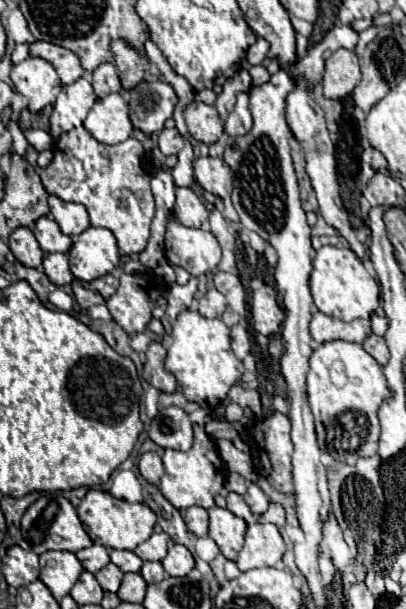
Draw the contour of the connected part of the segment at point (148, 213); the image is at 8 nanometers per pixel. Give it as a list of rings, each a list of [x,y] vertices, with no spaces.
[[[80,126],[58,138],[54,146],[54,158],[48,166],[40,168],[36,162],[37,157],[38,153],[30,146],[26,159],[40,176],[48,194],[66,202],[84,204],[90,214],[90,224],[112,230],[122,254],[136,256],[146,248],[150,238],[150,224],[156,212],[154,196],[150,190],[152,164],[146,150],[134,136],[130,136],[126,142],[108,146],[94,140],[90,132]]]

